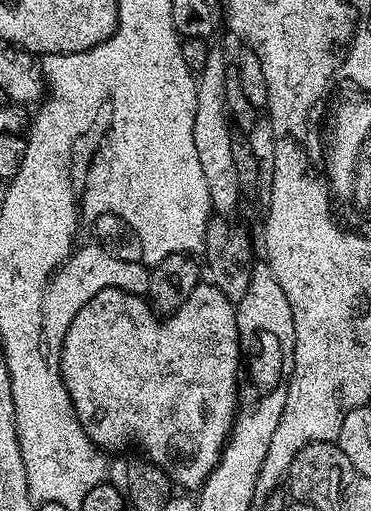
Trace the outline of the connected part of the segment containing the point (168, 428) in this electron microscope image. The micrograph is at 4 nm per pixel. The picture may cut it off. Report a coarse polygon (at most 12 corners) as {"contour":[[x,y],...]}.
{"contour":[[110,286],[59,371],[89,440],[198,491],[239,405],[236,303]]}

